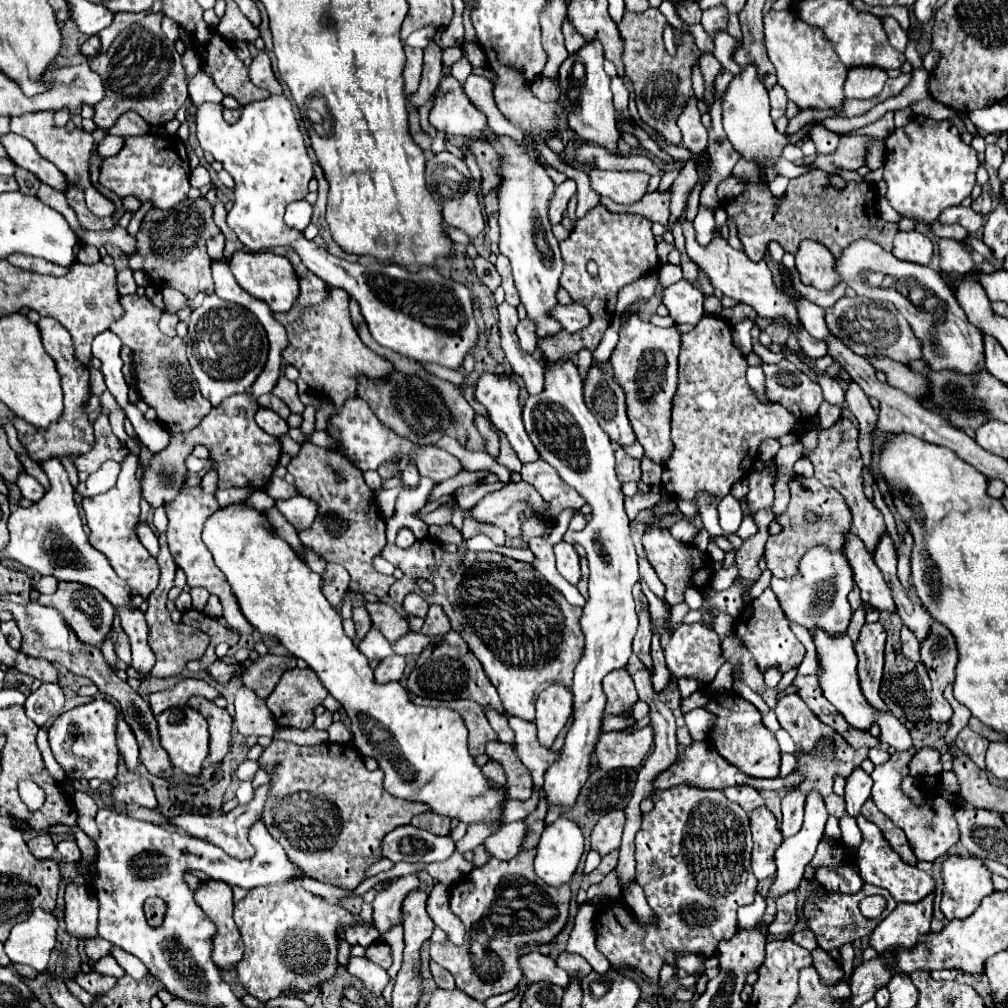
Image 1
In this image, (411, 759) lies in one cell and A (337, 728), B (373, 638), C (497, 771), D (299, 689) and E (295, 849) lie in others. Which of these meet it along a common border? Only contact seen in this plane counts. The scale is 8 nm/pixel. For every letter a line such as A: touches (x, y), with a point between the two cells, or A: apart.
A: touches (351, 734)
B: touches (362, 653)
C: touches (489, 778)
D: touches (318, 678)
E: touches (394, 795)

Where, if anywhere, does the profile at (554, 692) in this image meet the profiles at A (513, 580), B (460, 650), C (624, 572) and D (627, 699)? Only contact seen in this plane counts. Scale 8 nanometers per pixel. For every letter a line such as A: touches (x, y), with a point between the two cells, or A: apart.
A: touches (543, 691)
B: apart
C: touches (572, 700)
D: apart

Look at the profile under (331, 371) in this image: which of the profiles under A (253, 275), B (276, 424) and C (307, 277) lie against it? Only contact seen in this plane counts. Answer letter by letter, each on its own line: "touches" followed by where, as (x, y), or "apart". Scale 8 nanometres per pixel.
A: touches (287, 310)
B: apart
C: touches (317, 302)

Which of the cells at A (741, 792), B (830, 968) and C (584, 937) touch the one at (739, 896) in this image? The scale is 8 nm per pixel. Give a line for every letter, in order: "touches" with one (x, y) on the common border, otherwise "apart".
A: touches (734, 802)
B: apart
C: touches (595, 941)

